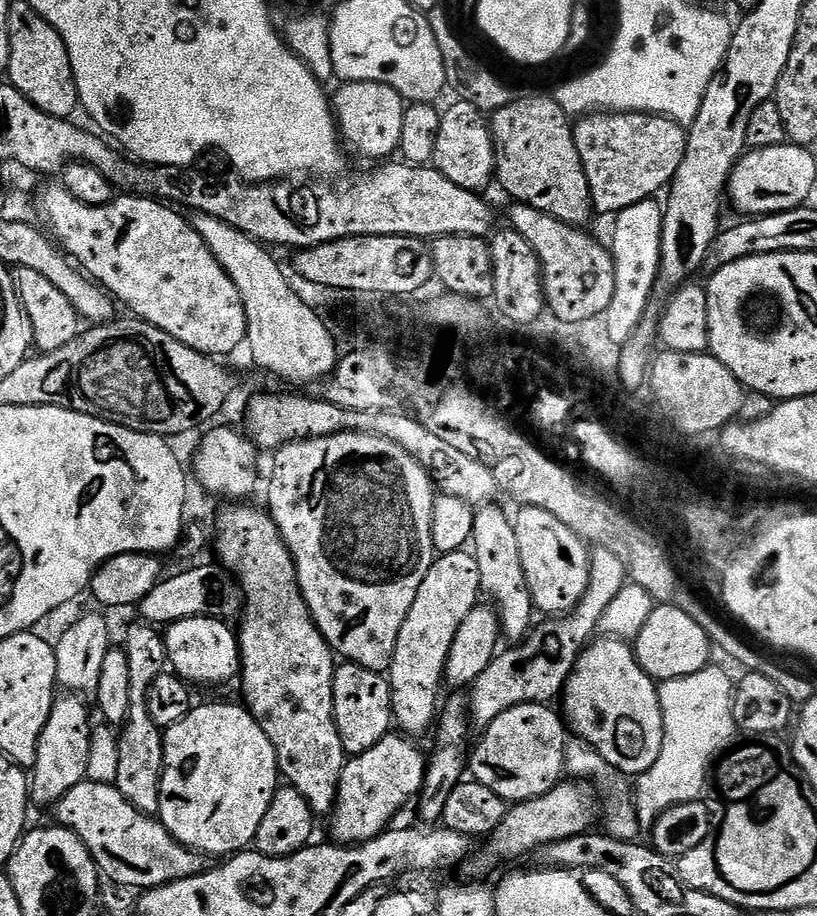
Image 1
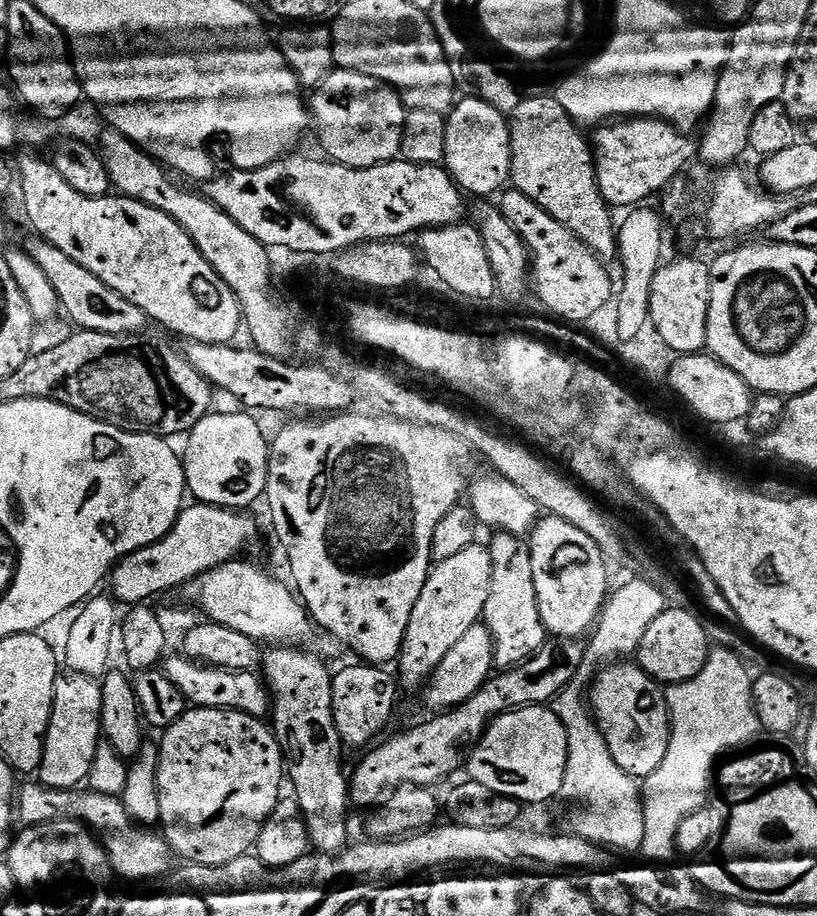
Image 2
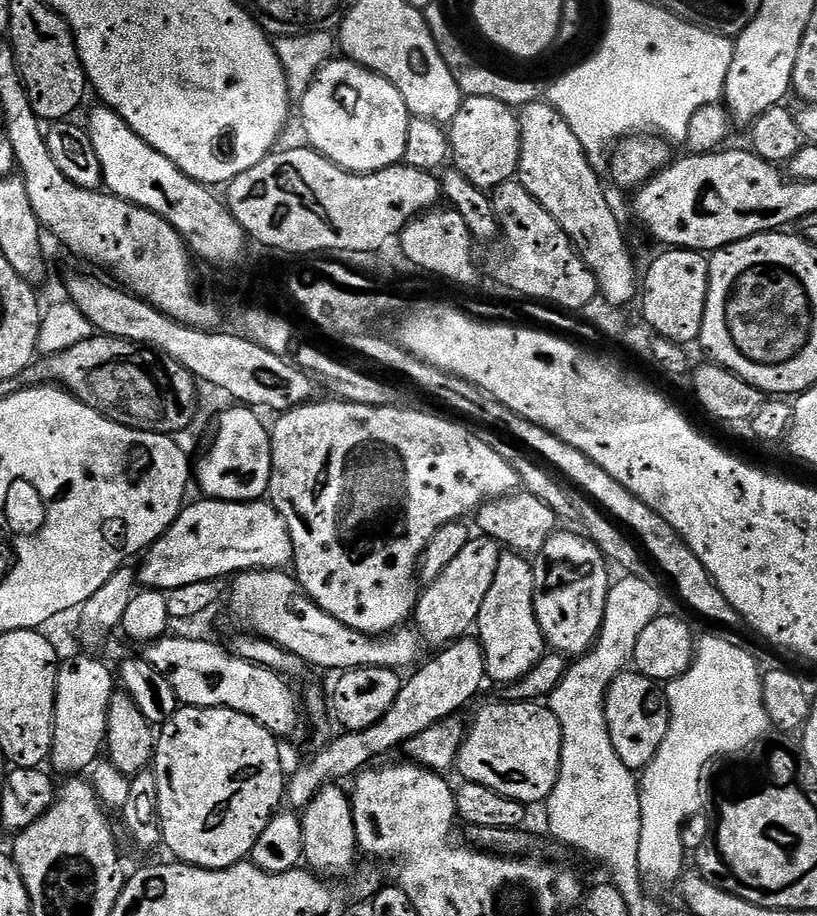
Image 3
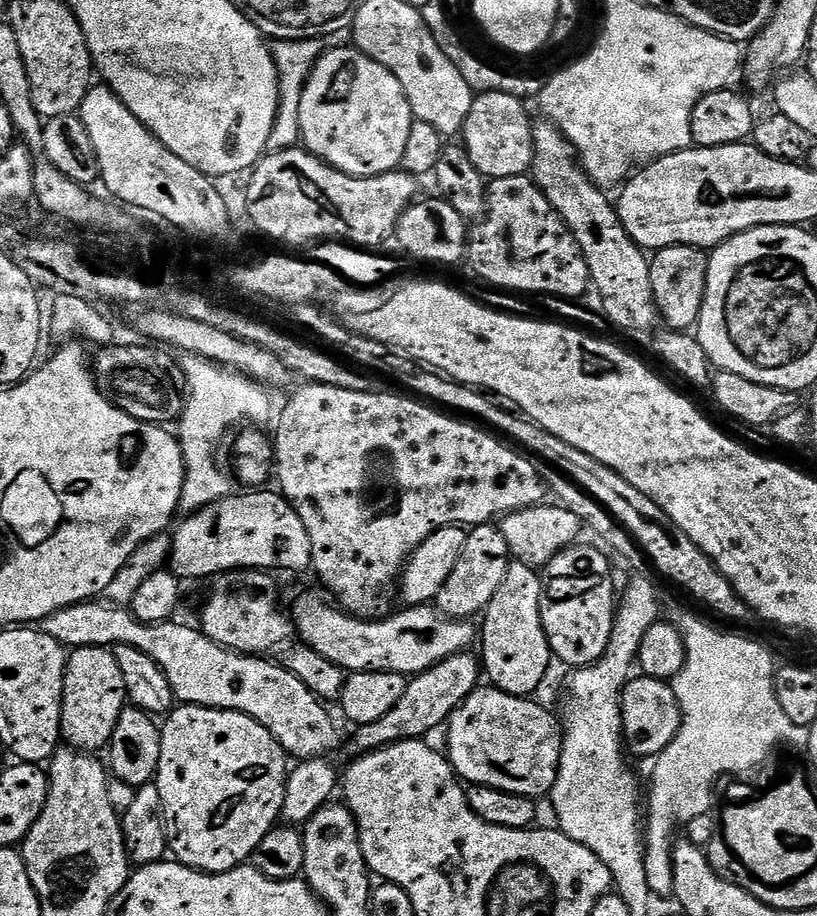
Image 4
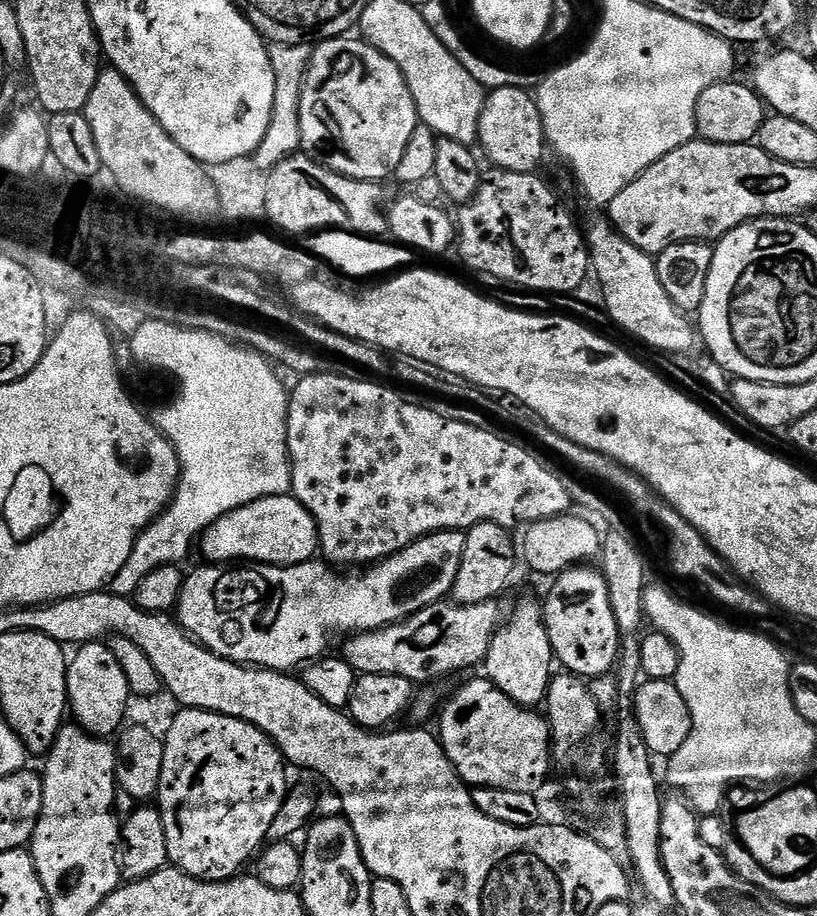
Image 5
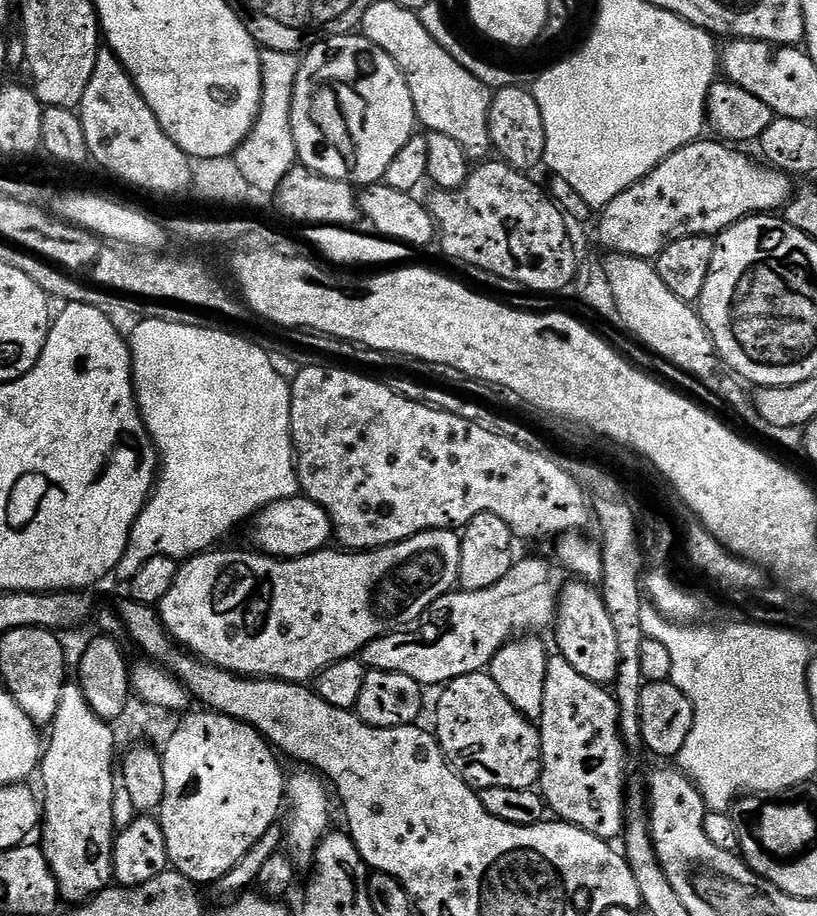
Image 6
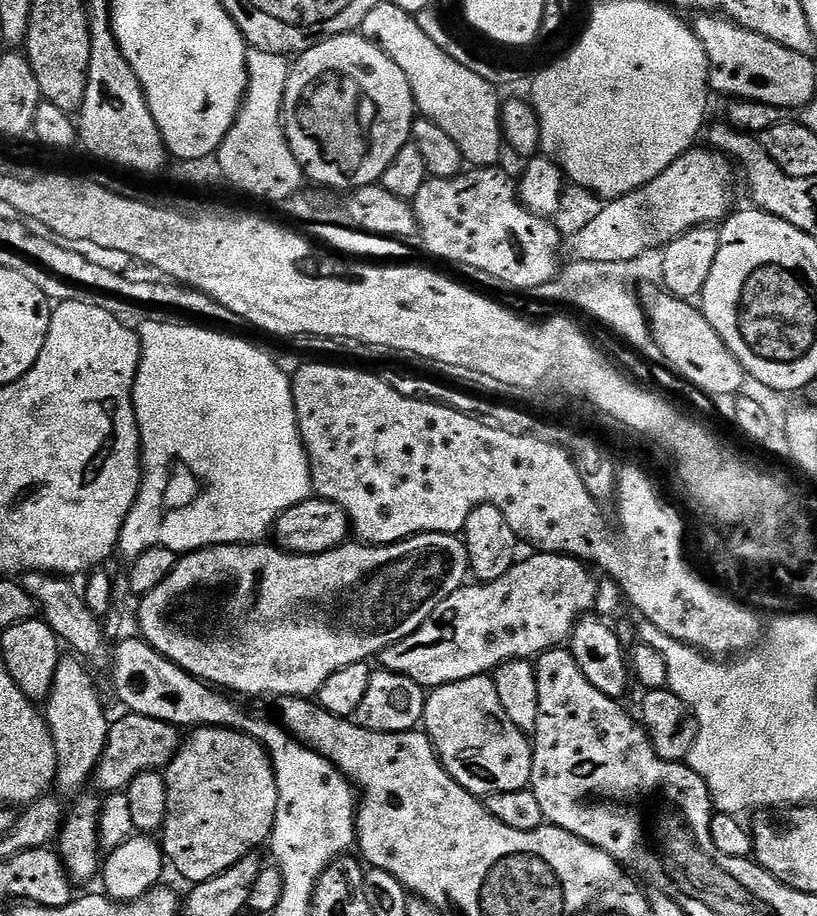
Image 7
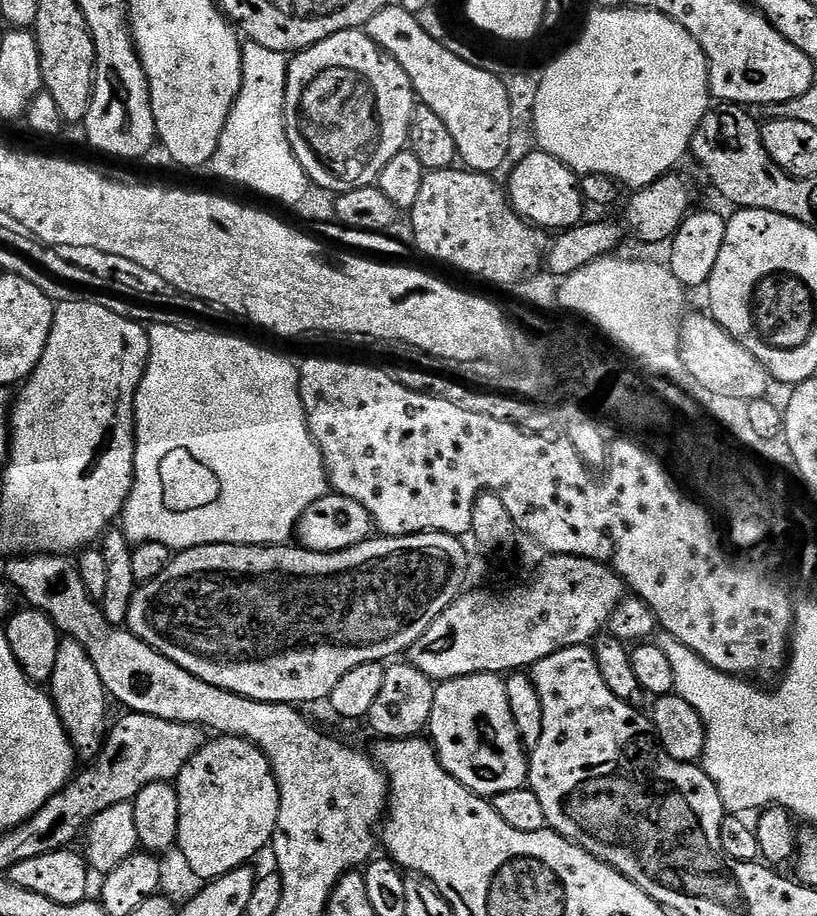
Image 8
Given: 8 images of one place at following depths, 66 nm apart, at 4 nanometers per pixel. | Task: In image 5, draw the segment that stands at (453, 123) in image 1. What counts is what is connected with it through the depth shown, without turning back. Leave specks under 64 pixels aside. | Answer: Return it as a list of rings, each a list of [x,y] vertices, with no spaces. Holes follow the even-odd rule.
[[[518,87],[491,89],[484,99],[482,114],[479,115],[477,141],[493,167],[512,173],[536,172],[546,153],[546,141],[535,97],[527,89]]]

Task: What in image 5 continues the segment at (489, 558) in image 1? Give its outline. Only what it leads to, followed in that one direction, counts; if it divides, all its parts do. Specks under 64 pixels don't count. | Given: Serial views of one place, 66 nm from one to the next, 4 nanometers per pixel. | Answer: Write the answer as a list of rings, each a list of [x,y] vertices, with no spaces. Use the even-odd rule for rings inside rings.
[[[532,600],[518,601],[516,609],[509,616],[507,613],[506,619],[496,629],[488,653],[483,658],[482,668],[488,671],[485,672],[487,679],[514,703],[535,709],[545,703],[548,685],[554,675],[552,664],[554,666],[554,655],[541,605]]]

